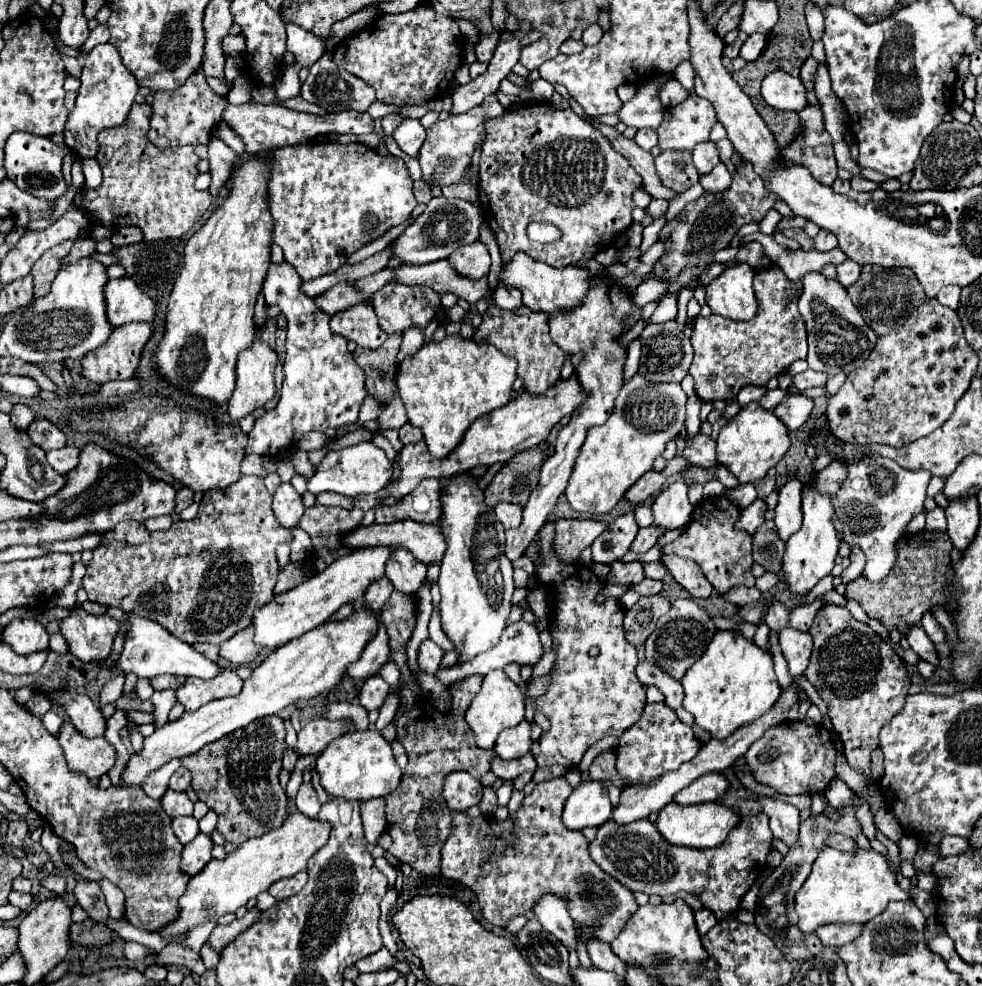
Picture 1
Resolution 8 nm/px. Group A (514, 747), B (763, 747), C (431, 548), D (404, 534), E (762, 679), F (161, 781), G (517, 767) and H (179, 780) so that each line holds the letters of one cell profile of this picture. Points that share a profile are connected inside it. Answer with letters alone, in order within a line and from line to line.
A
B
C D
E
F
G
H

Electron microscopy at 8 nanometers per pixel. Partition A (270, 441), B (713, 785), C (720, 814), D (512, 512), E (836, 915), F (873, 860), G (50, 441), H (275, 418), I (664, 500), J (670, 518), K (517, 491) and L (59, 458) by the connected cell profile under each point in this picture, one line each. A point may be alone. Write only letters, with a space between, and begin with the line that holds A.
A H
B
C
D
E F
G
I J
K
L

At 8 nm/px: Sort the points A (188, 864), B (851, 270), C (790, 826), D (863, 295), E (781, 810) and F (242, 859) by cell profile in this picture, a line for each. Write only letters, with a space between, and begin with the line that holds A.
A
B
C E
D
F

